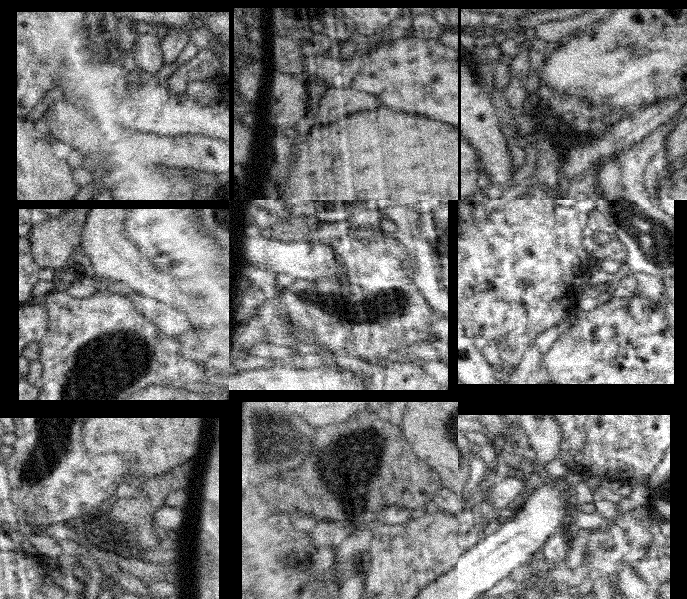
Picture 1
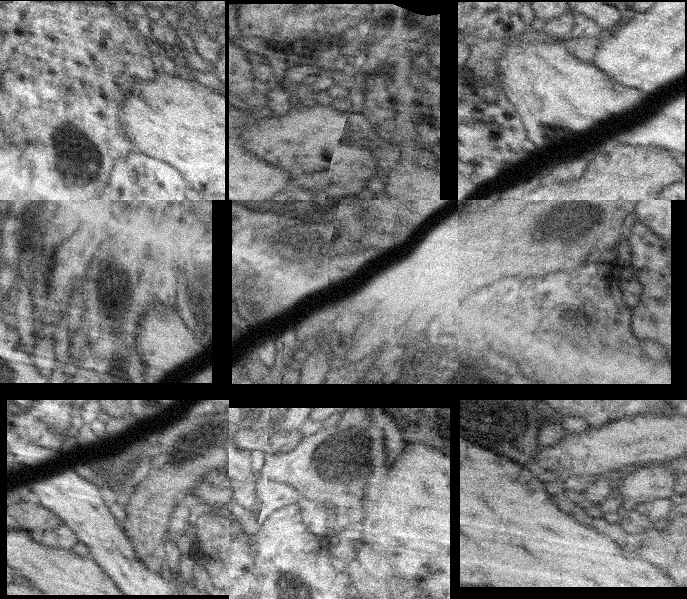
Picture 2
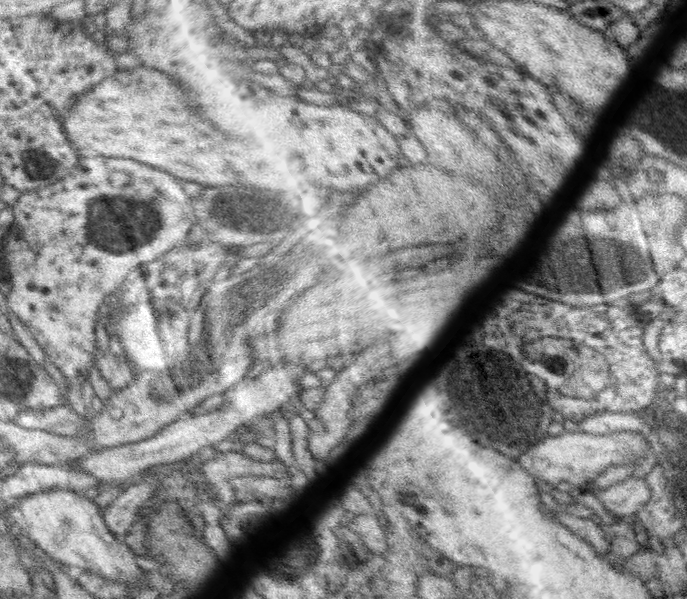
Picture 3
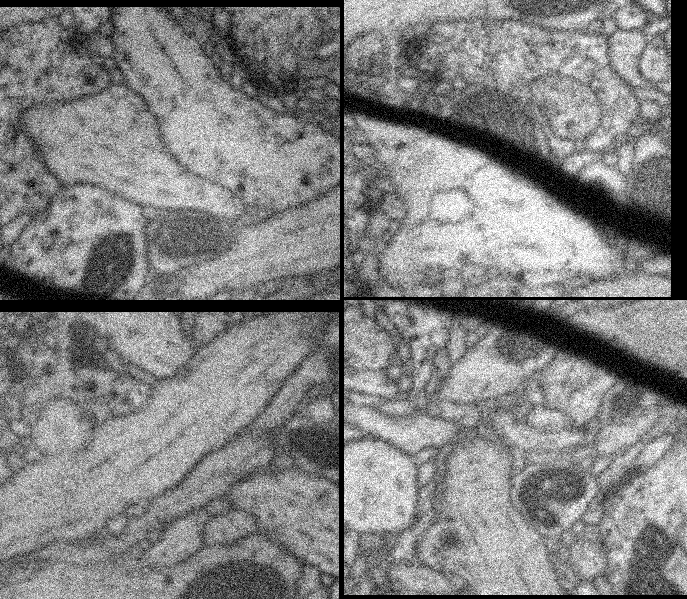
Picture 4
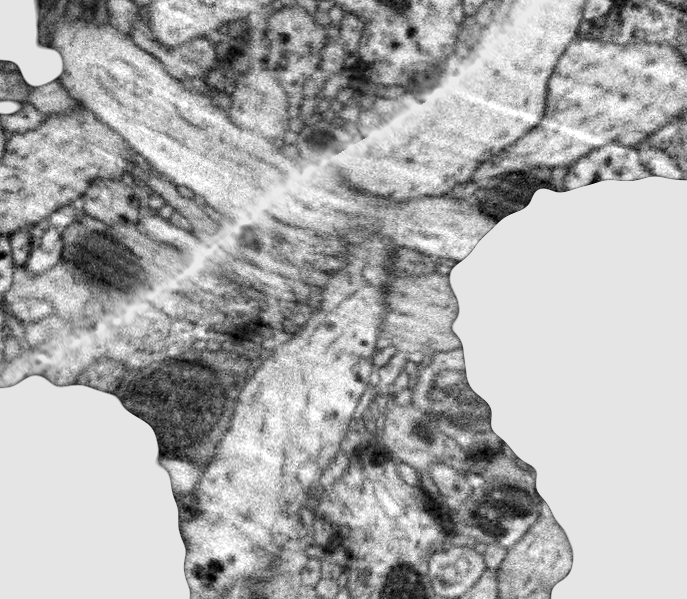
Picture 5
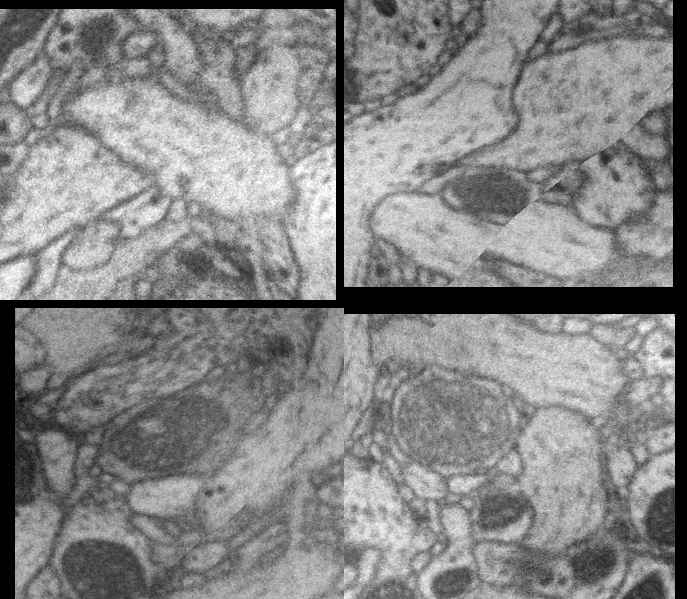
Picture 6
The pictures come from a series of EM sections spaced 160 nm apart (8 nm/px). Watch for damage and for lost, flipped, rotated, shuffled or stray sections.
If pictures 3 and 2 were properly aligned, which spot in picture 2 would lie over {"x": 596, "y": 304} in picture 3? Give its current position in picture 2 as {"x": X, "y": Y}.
{"x": 569, "y": 274}

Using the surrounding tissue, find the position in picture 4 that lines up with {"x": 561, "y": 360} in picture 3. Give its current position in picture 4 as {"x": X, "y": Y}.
{"x": 553, "y": 100}

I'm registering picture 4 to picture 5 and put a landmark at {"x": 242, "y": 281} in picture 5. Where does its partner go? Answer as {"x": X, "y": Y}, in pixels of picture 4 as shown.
{"x": 425, "y": 3}

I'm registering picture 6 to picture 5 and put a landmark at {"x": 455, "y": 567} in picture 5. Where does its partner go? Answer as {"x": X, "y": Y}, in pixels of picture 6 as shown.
{"x": 445, "y": 577}

